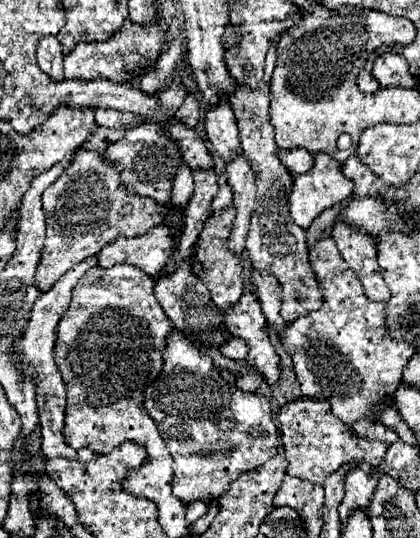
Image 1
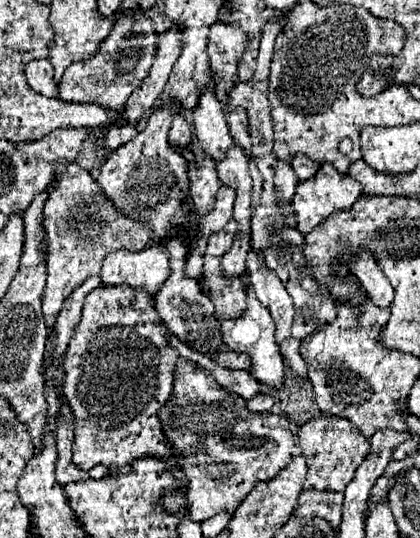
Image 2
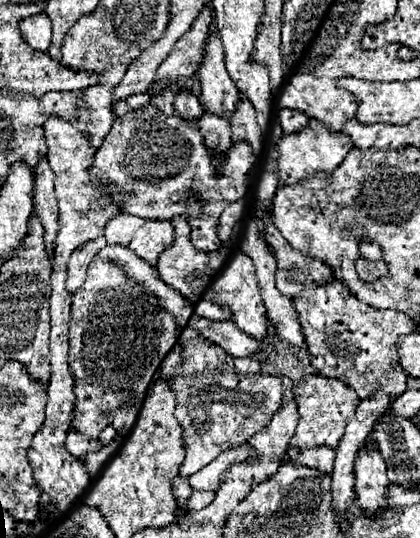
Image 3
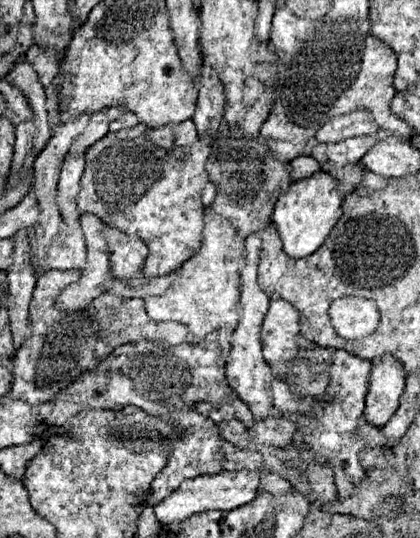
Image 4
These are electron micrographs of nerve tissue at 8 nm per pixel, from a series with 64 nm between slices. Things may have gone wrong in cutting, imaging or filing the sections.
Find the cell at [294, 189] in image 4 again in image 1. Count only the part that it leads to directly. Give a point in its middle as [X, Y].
[318, 190]

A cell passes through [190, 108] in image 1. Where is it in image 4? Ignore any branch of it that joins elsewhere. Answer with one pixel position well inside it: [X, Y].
[161, 137]

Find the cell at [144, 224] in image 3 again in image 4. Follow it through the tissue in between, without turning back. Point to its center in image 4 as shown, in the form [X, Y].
[76, 297]

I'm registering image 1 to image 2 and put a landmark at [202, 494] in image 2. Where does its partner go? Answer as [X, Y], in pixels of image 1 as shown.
[188, 474]

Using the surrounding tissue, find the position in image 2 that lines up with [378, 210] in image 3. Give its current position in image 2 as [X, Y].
[388, 253]

